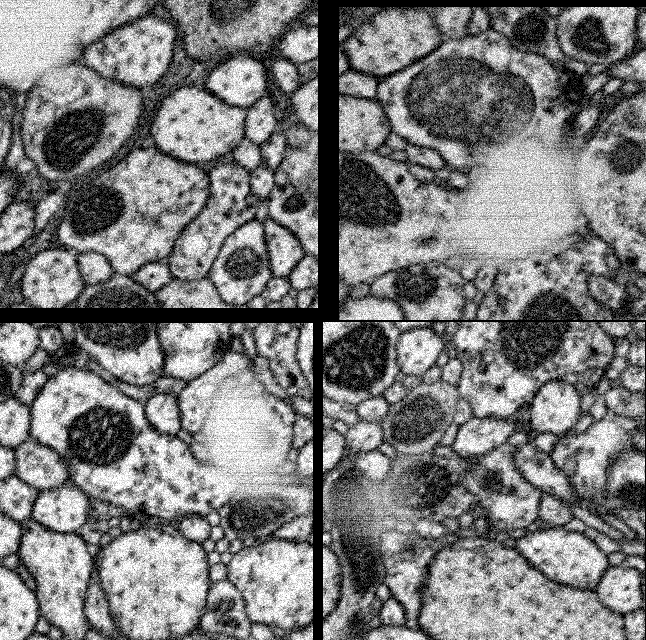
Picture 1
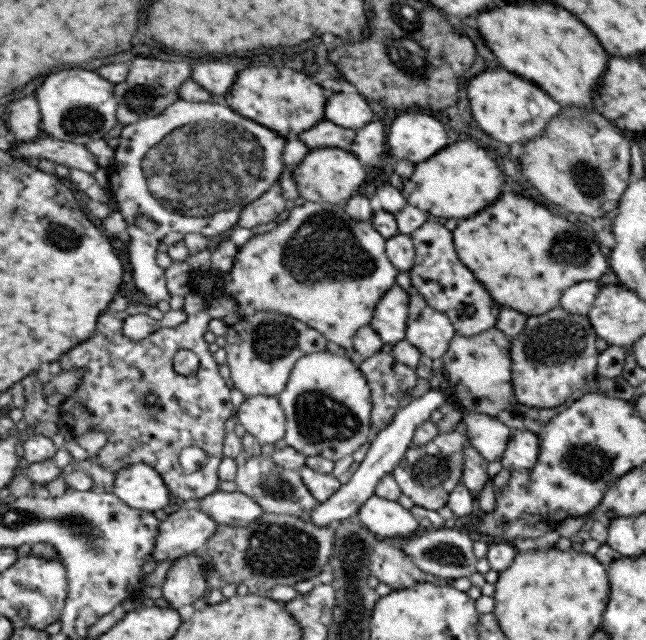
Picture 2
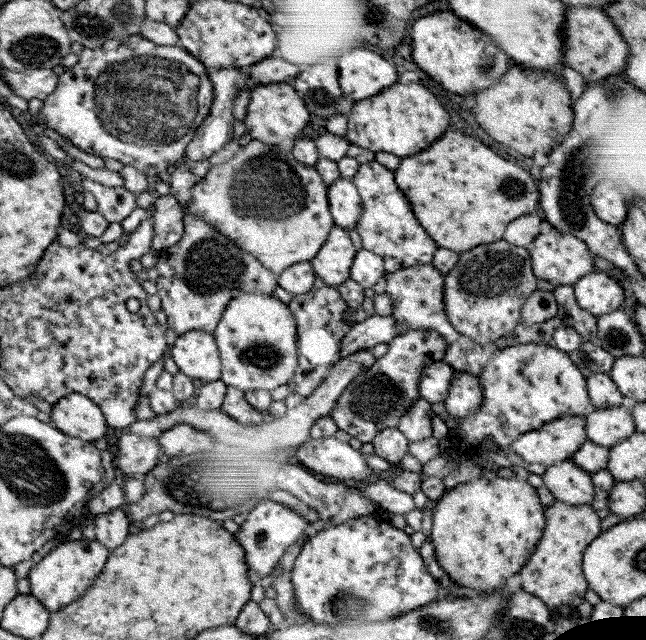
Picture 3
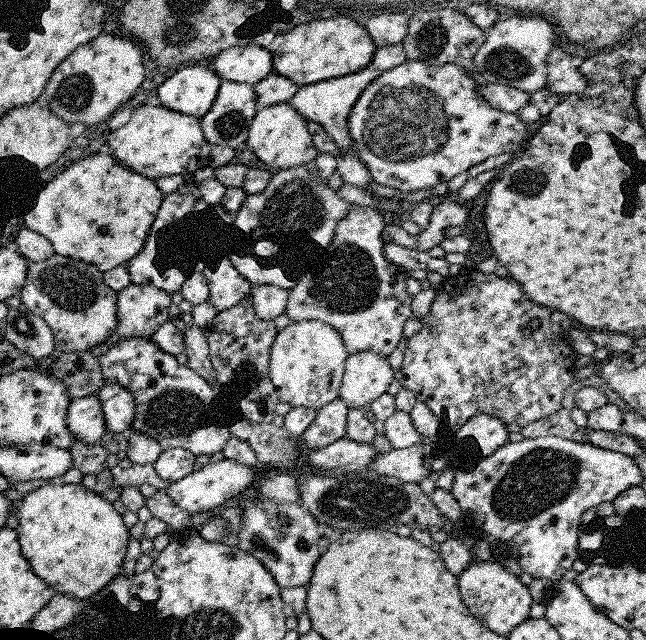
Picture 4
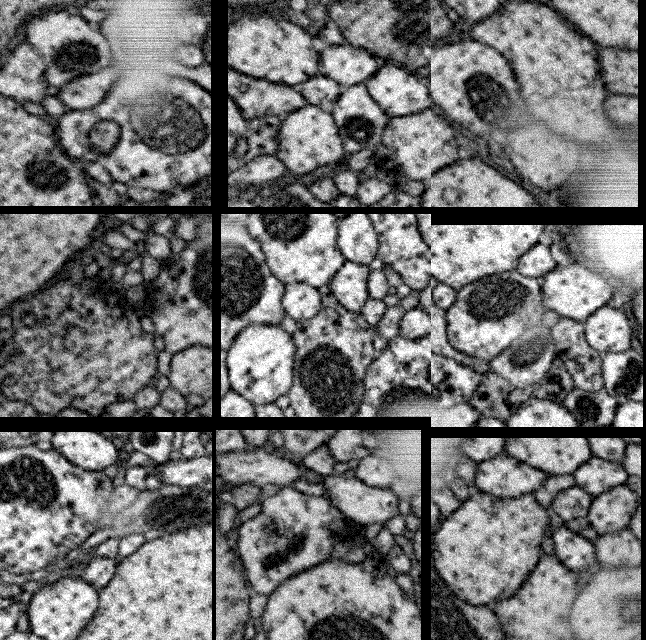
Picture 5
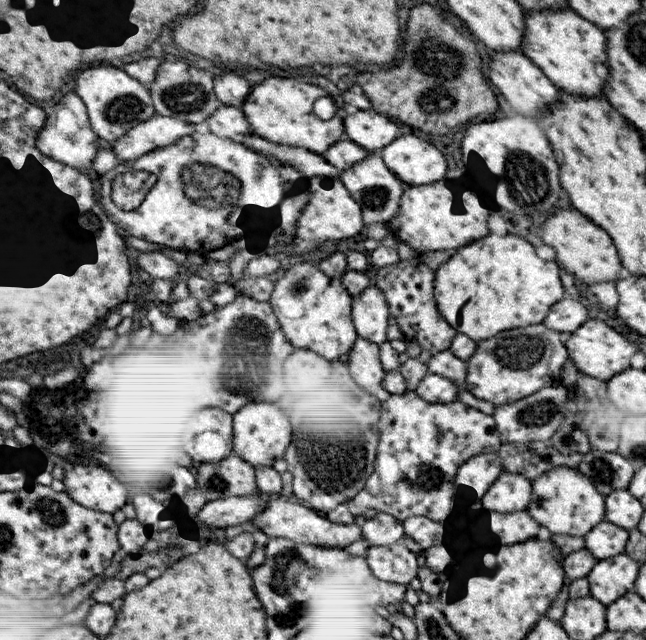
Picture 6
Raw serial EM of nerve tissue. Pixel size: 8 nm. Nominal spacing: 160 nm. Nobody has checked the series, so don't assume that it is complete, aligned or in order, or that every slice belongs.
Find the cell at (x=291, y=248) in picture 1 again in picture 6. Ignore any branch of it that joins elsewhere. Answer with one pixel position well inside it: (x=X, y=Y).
(x=363, y=361)

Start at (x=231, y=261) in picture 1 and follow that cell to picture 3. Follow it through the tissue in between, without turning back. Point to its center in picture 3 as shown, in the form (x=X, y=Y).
(x=366, y=268)

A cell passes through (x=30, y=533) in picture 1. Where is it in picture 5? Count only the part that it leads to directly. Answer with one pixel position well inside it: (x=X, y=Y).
(x=535, y=620)

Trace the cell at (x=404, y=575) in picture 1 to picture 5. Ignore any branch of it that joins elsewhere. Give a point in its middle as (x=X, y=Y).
(x=292, y=532)

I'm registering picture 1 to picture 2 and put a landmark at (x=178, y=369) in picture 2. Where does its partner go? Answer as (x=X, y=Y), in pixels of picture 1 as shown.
(x=515, y=304)

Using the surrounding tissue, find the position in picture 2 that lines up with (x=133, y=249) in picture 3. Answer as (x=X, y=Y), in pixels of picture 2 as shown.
(x=195, y=320)

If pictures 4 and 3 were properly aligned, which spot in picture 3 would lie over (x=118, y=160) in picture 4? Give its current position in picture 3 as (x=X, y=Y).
(x=442, y=142)

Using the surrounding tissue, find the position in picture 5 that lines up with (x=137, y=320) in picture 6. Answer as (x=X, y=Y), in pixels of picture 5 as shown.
(x=117, y=264)

